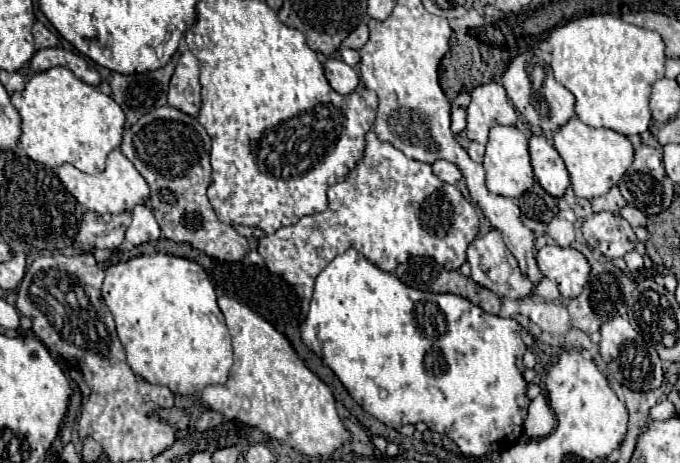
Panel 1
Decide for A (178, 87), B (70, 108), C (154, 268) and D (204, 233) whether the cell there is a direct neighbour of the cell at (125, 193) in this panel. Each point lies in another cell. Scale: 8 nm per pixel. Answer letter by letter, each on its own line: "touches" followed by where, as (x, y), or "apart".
A: apart
B: touches (88, 172)
C: apart
D: touches (137, 171)

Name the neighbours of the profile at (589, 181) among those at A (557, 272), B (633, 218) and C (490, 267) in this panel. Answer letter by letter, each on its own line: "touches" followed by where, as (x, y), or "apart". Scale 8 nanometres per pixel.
A: apart
B: apart
C: apart

